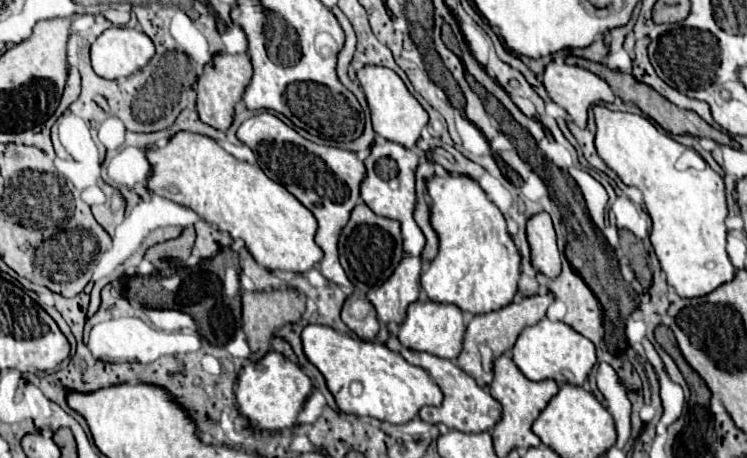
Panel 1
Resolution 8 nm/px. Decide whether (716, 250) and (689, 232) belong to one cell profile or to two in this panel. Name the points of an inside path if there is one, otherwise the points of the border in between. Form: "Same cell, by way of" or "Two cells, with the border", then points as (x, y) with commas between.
Same cell, by way of (710, 253)

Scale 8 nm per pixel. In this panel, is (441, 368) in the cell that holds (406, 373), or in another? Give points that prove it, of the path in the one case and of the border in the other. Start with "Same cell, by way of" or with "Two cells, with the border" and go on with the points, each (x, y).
Two cells, with the border (392, 350), (401, 353), (409, 363), (423, 367), (435, 380), (435, 383), (439, 385), (444, 396)

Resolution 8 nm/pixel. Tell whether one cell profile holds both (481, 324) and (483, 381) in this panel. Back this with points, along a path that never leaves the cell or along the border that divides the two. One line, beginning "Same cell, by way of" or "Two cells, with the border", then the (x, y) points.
Same cell, by way of (474, 351), (482, 381)

